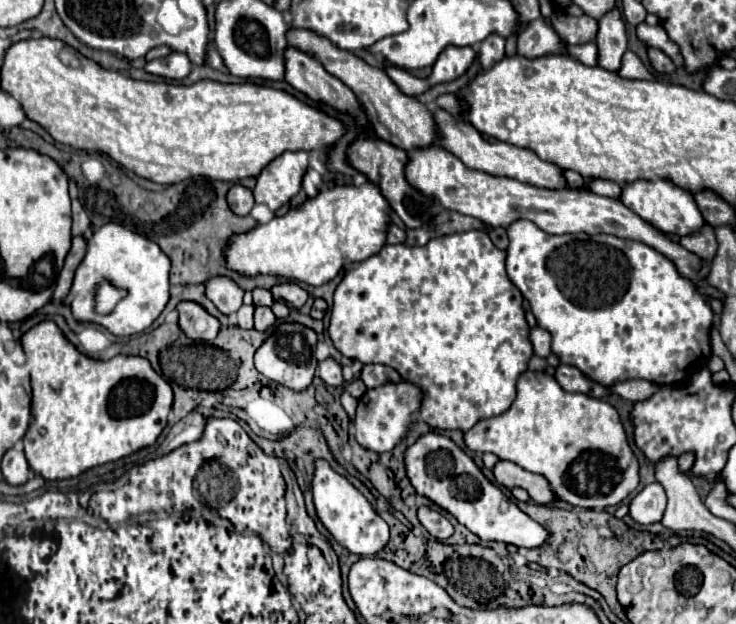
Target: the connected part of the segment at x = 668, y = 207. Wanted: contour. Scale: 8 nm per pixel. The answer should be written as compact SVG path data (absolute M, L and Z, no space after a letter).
M635 180L635 182L623 184L621 202L665 234L685 236L705 224L703 216L699 216L699 208L693 200L693 194L675 186L671 180Z

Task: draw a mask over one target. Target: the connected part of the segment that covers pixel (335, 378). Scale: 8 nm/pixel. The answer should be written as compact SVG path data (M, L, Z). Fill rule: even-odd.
M327 358L319 364L319 376L325 380L325 384L329 386L341 386L343 384L343 376L341 376L341 366L333 360Z

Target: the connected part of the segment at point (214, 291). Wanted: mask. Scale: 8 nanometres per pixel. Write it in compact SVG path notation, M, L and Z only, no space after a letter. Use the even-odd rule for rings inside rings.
M213 276L205 282L207 298L227 316L235 314L241 308L243 290L231 276Z

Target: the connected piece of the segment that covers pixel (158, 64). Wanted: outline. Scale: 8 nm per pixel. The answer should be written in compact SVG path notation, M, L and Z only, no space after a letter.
M171 52L165 58L149 60L145 64L145 70L149 74L157 74L157 76L163 76L163 78L181 80L181 78L185 78L191 72L191 60L183 52Z

